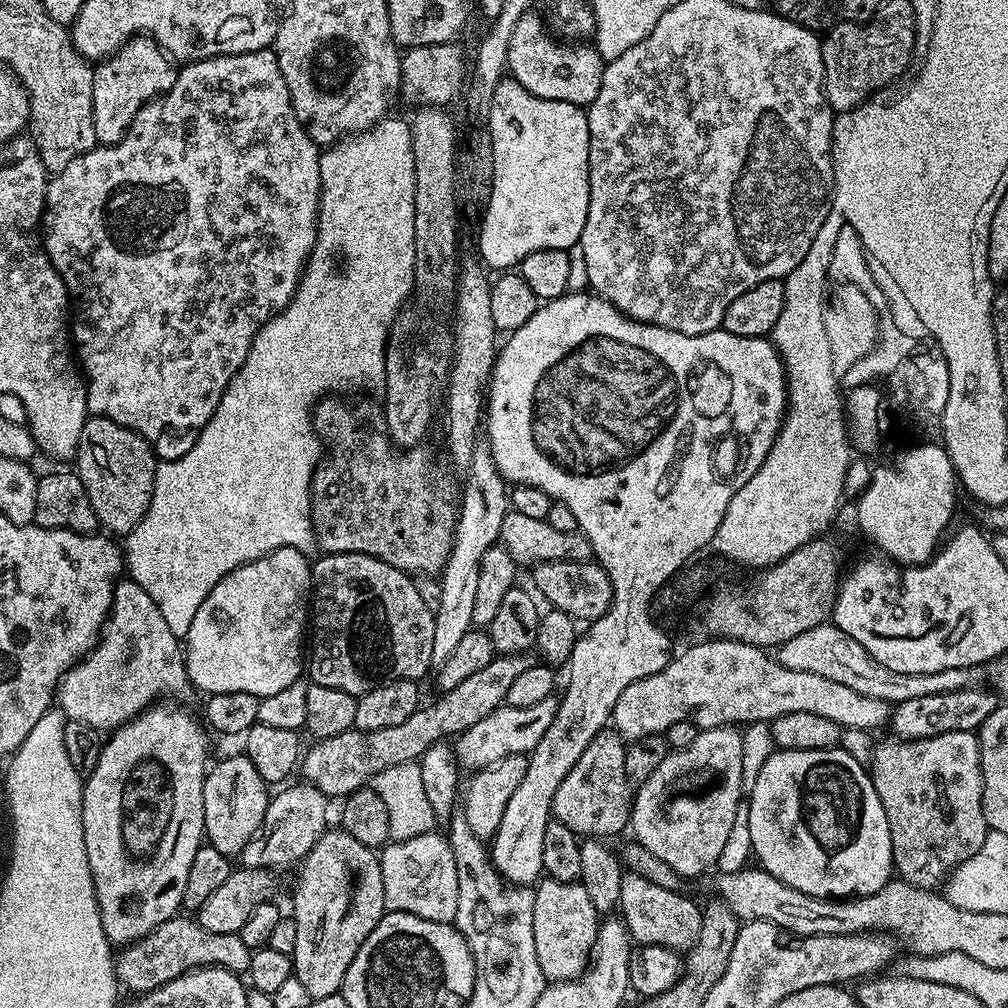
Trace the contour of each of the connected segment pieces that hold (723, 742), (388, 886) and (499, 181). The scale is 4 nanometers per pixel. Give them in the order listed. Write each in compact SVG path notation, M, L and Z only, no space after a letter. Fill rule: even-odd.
M729 726L727 728L706 728L695 733L697 736L689 742L685 748L669 751L666 759L658 766L658 770L654 770L654 774L650 774L650 778L646 778L646 782L639 785L635 789L634 799L632 802L632 815L630 817L630 832L633 832L635 843L646 846L646 850L650 850L650 854L662 858L662 862L666 862L669 866L674 866L677 874L685 878L691 876L700 876L720 855L724 852L724 847L728 844L728 839L732 836L732 831L736 828L736 815L741 815L742 800L740 804L740 792L745 791L744 779L742 779L742 732L739 727Z
M430 831L415 838L391 841L379 853L383 876L384 909L412 913L427 921L452 924L458 909L458 874L445 835Z
M503 78L497 84L497 88L493 92L491 103L486 108L488 113L488 127L486 127L486 133L489 139L492 140L493 146L493 180L488 193L488 205L484 208L484 221L480 224L480 253L478 253L479 259L483 261L489 269L496 268L495 270L512 270L526 258L526 254L534 254L534 250L550 250L551 248L568 248L580 243L580 235L582 234L582 226L586 226L586 214L588 213L588 207L590 206L590 182L588 181L588 159L590 158L590 126L588 125L588 113L581 105L571 104L570 102L558 102L557 100L543 100L538 98L534 94L530 94L530 90L526 90L526 86L522 86L517 80L511 78Z

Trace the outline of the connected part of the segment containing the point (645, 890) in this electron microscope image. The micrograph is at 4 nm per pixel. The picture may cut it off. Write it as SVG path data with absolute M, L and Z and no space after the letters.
M625 871L618 912L628 927L629 937L637 945L653 944L671 948L677 954L687 953L698 942L702 908L684 895L683 891L675 892L666 890L666 886L654 886L654 882L639 876L637 872Z

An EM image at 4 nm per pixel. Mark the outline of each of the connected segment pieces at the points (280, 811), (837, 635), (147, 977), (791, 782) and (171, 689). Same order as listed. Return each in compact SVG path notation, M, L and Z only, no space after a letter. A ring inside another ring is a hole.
M307 782L289 783L281 787L280 792L271 797L266 806L266 818L259 832L240 851L239 863L245 868L267 868L277 870L287 864L295 865L303 860L305 854L318 842L318 838L329 827L329 797L322 794L315 786ZM289 787L289 788L288 788Z
M831 622L814 626L814 630L798 634L798 638L790 638L790 642L780 645L778 659L782 666L790 670L822 674L822 678L830 678L830 682L842 682L842 686L850 686L850 690L858 690L858 694L882 698L893 706L907 702L910 698L946 695L950 690L974 688L978 684L976 668L951 668L938 670L934 674L902 674L898 670L890 670L890 666L882 666L882 662L878 662L869 652L862 650L862 645L854 642L850 634L846 634Z
M177 914L121 952L124 953L121 956L119 953L114 960L117 981L135 994L143 994L194 968L225 968L237 974L247 973L253 949L248 948L238 934L207 932L195 919L187 920L184 914Z
M841 746L826 750L776 750L770 758L766 758L766 766L758 773L758 782L750 789L752 801L747 801L748 840L752 843L752 852L756 855L755 863L770 873L778 882L786 882L786 886L794 886L794 890L802 890L802 894L816 896L819 900L829 898L859 898L869 896L882 886L886 886L894 876L892 862L892 839L890 838L890 822L886 818L886 810L882 806L882 798L878 798L878 790L874 790L869 769L859 764Z
M131 578L121 579L116 585L116 593L112 596L112 611L108 613L108 619L104 622L102 635L96 641L95 648L84 657L81 663L75 664L60 679L58 706L63 710L64 715L69 720L81 720L101 730L115 730L121 724L125 724L128 720L131 720L132 717L140 715L145 708L155 705L159 701L156 700L159 696L180 696L184 691L189 691L190 681L188 679L188 668L184 665L185 655L186 652L182 647L181 641L174 634L170 634L170 626L166 626L166 621L162 619L162 614L158 611L158 606L154 606L154 598L150 598L150 594L146 594L146 590L142 590L142 586L138 586Z

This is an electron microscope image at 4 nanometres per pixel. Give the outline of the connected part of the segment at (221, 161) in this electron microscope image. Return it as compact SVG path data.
M267 47L257 52L211 56L185 63L177 71L174 86L143 104L117 144L91 148L66 162L64 169L49 179L48 188L44 191L42 243L44 253L68 288L71 300L70 340L86 381L91 415L110 418L149 442L156 442L163 432L184 432L187 428L199 430L208 425L234 374L242 362L246 362L256 331L292 301L292 295L300 284L300 273L316 244L320 211L320 153L321 149L312 141L302 122L298 122L278 58L275 51Z

